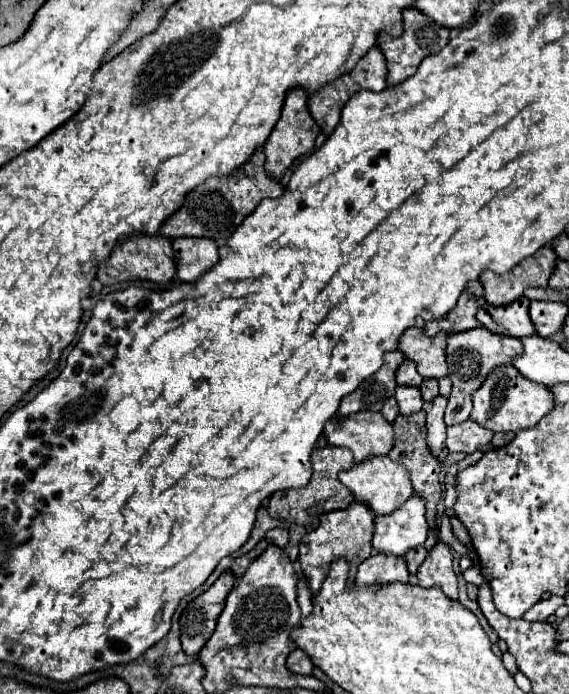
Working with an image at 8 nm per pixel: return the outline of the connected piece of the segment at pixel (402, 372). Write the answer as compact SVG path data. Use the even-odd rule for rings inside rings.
M403 360L403 364L397 368L397 384L399 386L419 386L423 378L417 374L417 368L411 360Z

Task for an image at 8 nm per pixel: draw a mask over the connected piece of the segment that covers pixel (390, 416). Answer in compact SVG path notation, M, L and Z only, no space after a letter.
M393 396L385 402L385 406L381 408L381 414L383 414L385 420L389 420L389 422L393 422L393 420L397 418L397 414L399 414L399 406L397 406L397 400L395 400Z

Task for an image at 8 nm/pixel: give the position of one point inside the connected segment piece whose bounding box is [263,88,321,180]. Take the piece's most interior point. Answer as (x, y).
(294, 135)

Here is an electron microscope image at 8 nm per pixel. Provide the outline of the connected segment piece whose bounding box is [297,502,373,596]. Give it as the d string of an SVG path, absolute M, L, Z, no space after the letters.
M353 502L345 510L335 510L335 512L323 514L321 520L319 520L319 526L313 532L307 532L301 538L301 544L299 544L297 564L299 564L301 572L305 574L305 578L309 582L311 594L315 596L321 590L321 584L323 584L327 572L329 572L329 566L337 558L345 558L349 562L349 580L347 580L347 586L353 586L357 566L365 558L371 556L371 536L373 536L373 514L361 502Z

